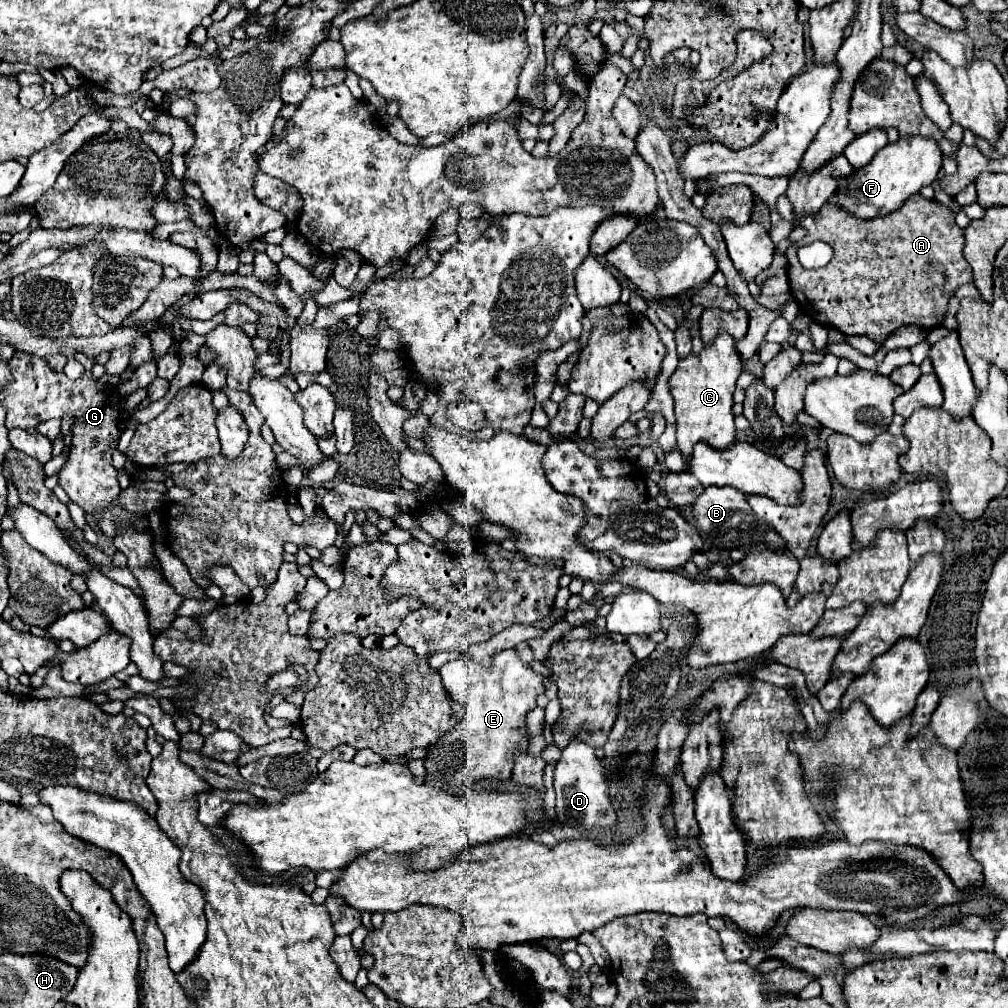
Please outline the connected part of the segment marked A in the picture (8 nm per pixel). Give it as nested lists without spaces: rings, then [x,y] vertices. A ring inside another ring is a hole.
[[[919,193],[909,197],[901,209],[873,219],[859,219],[851,213],[845,213],[845,209],[841,209],[837,203],[825,203],[811,217],[803,217],[801,225],[807,229],[807,235],[785,251],[789,259],[787,275],[791,295],[801,311],[811,313],[813,321],[827,327],[863,329],[861,333],[871,339],[887,339],[895,329],[903,325],[931,329],[941,323],[943,313],[947,311],[947,301],[955,287],[973,281],[971,267],[963,257],[963,229],[957,227],[955,215],[951,215],[949,209],[935,199],[925,199]],[[811,239],[825,241],[835,251],[833,259],[821,269],[803,269],[797,261],[799,245],[811,243]]]

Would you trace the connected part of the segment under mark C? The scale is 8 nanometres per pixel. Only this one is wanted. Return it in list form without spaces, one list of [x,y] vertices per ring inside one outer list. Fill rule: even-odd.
[[[717,337],[703,347],[699,355],[687,355],[679,359],[675,373],[669,379],[669,389],[675,399],[675,417],[677,417],[677,445],[687,459],[693,451],[693,445],[699,441],[709,443],[715,449],[729,447],[735,441],[735,423],[733,423],[733,391],[735,381],[741,375],[741,357],[737,357],[733,337]]]

